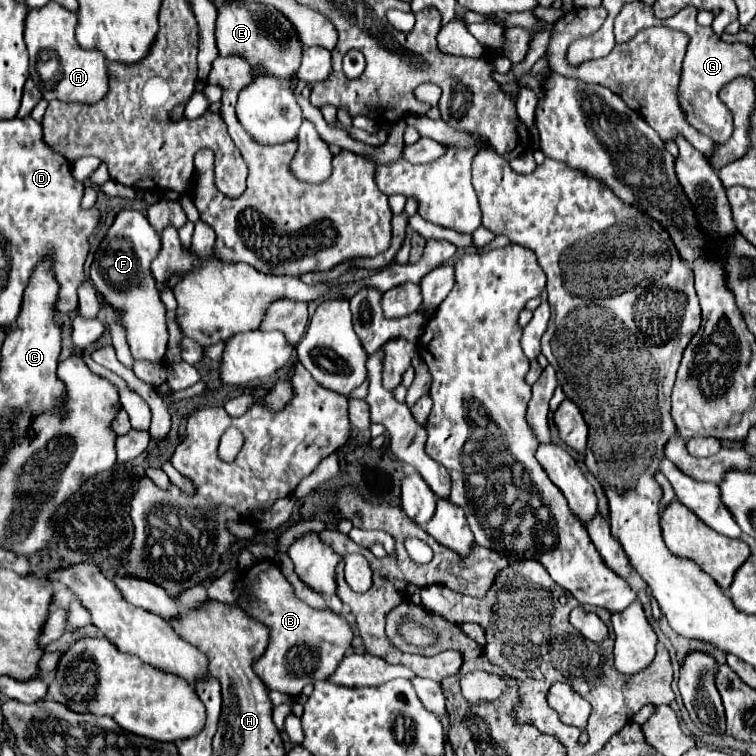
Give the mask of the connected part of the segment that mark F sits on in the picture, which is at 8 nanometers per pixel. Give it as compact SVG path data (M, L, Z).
M121 210L95 252L91 282L103 300L121 314L121 326L125 328L131 354L139 360L163 364L169 342L167 310L159 298L159 286L155 278L151 278L151 262L155 260L155 254L159 254L159 246L159 234L141 212Z

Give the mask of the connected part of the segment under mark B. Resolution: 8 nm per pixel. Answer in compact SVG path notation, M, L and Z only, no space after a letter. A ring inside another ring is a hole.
M261 560L249 570L241 572L241 582L243 596L239 606L269 628L269 646L263 656L253 662L255 674L269 686L269 690L299 696L305 684L329 678L353 640L353 630L347 620L329 608L315 610L301 602L281 574L279 566L269 560Z

